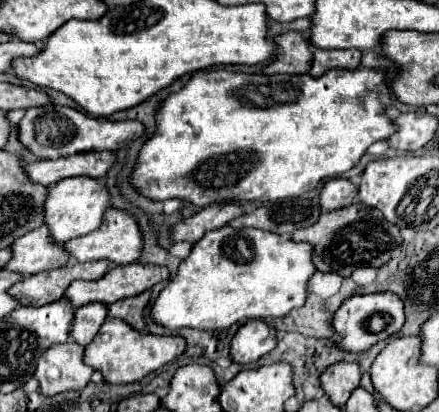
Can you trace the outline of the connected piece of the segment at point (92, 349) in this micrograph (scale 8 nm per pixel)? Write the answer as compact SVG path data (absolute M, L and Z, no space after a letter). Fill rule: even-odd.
M107 318L93 342L85 348L85 364L99 370L111 384L127 384L145 378L147 374L159 370L167 362L175 360L187 350L187 340L183 336L157 336L149 332L139 332L127 322L115 322Z

